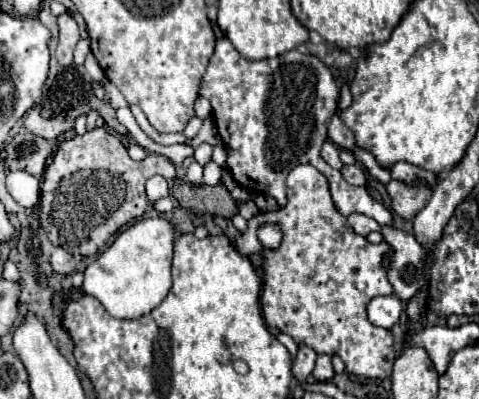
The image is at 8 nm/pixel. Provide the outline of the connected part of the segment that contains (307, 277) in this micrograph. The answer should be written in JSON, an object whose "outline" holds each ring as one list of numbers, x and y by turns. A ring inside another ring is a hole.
{"outline":[[301,164,301,166,295,166,295,168,293,168,293,170,291,170,291,172,289,172,289,176,287,176,287,204,285,204,285,206,281,206,281,208,279,208,279,210,273,210,273,212,259,212,259,214,257,214,257,216,253,216,253,218,251,218,251,220,249,220,249,222,247,222,247,230,245,230,245,232,241,232,241,234,239,234,239,236,237,236,237,240,235,240,235,248,237,248,237,252,241,252,241,254,243,254,243,256,251,256,251,254,255,254,255,252,261,252,261,250,263,250,263,252,265,252,265,276,263,276,263,278,265,278,265,284,263,284,263,292,261,292,261,308,263,308,263,316,265,316,265,322,267,322,267,324,269,324,269,326,271,326,271,328,279,328,279,330,281,330,281,332,285,332,285,334,289,334,289,336,291,336,291,338,295,338,295,342,297,342,297,344,299,344,299,346,309,346,309,348,313,348,313,350,315,350,315,352,317,352,317,354,329,354,329,356,335,356,335,354,337,354,337,356,341,356,341,360,343,360,343,362,345,362,345,366,347,366,347,372,351,372,351,374,355,374,355,376,365,376,365,378,381,378,381,380,385,380,385,378,389,378,389,376,391,376,391,370,393,370,393,360,395,360,395,344,393,344,393,336,383,336,383,328,377,328,377,326,351,326,351,320,353,320,353,322,367,322,367,304,369,304,369,302,371,302,371,298,375,298,375,296,383,296,383,294,391,294,391,292,393,292,393,288,391,288,391,286,389,286,389,282,387,282,387,274,385,274,385,270,387,270,387,262,389,262,389,244,387,244,387,242,381,242,381,244,371,244,371,242,367,242,367,238,363,238,363,236,359,236,359,234,355,234,355,232,353,232,353,228,351,228,351,226,349,226,349,224,347,224,347,218,345,218,345,216,343,216,343,214,341,214,341,212,337,212,337,208,335,208,335,206,333,206,333,200,331,200,331,194,329,194,329,186,327,186,327,178,325,178,325,176,323,176,323,174,321,174,321,172,319,172,319,170,315,170,315,168,313,168,313,166,309,166,309,164],[265,222,281,222,281,226,283,226,283,230,285,230,285,238,283,238,283,242,281,242,281,246,279,246,279,250,275,250,275,252,269,252,269,250,263,250,263,246,261,246,261,242,259,242,259,240,257,240,257,234,255,234,255,232,257,232,257,226,261,226,261,224,265,224]]}

